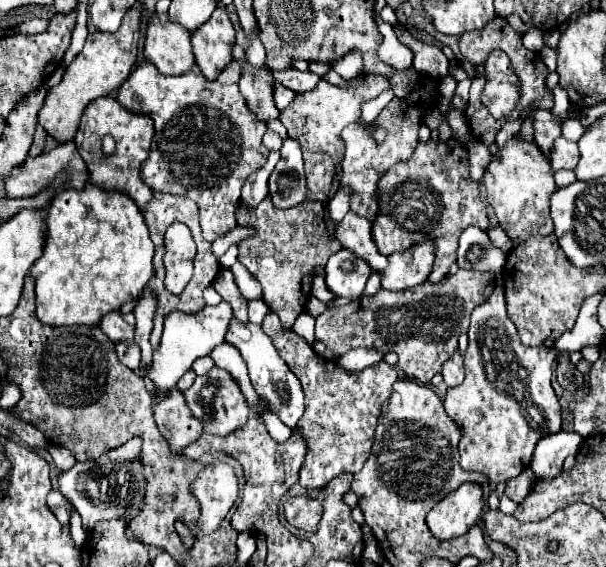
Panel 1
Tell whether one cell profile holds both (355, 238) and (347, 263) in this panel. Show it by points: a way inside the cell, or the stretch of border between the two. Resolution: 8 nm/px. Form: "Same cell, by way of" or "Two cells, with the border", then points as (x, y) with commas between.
Two cells, with the border (343, 248), (347, 249), (348, 251), (351, 251), (360, 259), (366, 260), (366, 263), (368, 263), (368, 265), (372, 268), (373, 272)

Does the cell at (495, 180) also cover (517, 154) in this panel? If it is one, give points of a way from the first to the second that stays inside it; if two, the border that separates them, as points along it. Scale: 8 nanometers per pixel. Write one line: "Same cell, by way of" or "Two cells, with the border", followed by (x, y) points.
Same cell, by way of (504, 168)

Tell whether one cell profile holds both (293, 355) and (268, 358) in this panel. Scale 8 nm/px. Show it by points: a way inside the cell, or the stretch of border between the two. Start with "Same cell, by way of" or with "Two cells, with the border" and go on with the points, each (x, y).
Two cells, with the border (261, 325), (266, 335), (273, 341), (280, 357), (286, 361), (287, 366), (298, 376), (299, 382), (302, 382), (306, 396), (305, 409)

